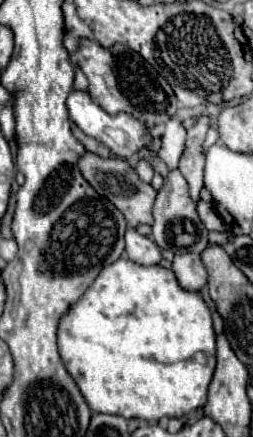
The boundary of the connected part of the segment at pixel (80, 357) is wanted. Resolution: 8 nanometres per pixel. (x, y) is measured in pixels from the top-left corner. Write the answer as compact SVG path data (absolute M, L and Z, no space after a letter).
M127 257L117 259L109 267L103 267L103 271L97 275L97 279L91 283L91 287L83 293L83 297L77 303L73 303L67 309L67 313L61 317L59 329L57 329L57 343L61 345L59 353L61 353L61 359L63 359L65 367L67 367L67 371L71 373L71 377L75 379L75 383L79 385L83 397L87 399L89 407L95 413L121 415L125 419L159 421L163 417L177 417L177 419L181 419L189 411L195 411L195 409L199 409L199 407L203 407L207 403L207 387L209 387L211 377L213 377L213 371L215 371L215 333L213 333L211 311L209 311L207 303L203 301L203 297L199 293L183 291L179 287L177 277L175 277L175 273L171 269L165 269L161 265L143 267L143 265L133 263Z

